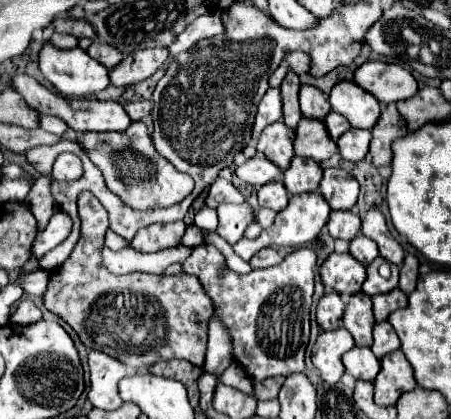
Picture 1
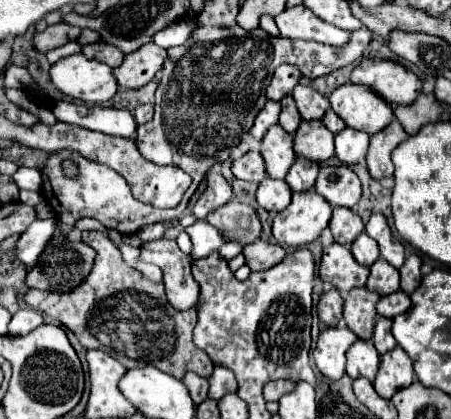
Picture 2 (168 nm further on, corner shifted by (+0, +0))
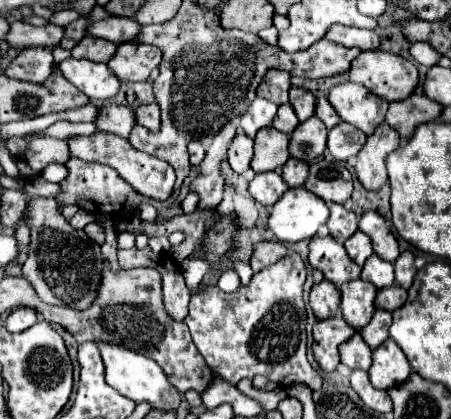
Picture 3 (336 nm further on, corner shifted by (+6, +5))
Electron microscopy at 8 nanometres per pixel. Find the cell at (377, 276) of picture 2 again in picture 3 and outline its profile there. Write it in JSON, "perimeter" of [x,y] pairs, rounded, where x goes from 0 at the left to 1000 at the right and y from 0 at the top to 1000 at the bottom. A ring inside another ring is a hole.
{"perimeter":[[[825,606],[803,640],[803,663],[825,673],[834,687],[860,687],[874,678],[874,635]]]}

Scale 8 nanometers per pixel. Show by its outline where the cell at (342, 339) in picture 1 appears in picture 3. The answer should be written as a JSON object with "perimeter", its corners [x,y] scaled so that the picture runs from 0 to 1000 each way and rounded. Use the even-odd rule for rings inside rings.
{"perimeter":[[[754,754],[705,764],[696,773],[692,835],[696,835],[701,864],[710,869],[714,883],[723,883],[723,888],[745,883],[745,874],[754,869],[749,826],[758,816],[767,816],[772,807],[780,807],[785,792],[789,788],[763,759],[754,759]]]}

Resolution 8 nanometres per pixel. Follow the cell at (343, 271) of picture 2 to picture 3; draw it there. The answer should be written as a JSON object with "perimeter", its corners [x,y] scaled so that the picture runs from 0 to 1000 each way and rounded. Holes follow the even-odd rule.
{"perimeter":[[[701,563],[687,573],[683,587],[687,587],[687,606],[683,606],[687,635],[710,644],[723,668],[741,678],[758,678],[798,663],[803,640],[767,611],[763,587],[736,573],[736,563],[723,568]]]}

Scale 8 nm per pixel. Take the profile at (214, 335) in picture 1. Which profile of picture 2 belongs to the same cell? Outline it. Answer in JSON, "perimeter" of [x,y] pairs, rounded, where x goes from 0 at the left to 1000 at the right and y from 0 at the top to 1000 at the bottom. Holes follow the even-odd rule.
{"perimeter":[[[475,866],[475,885],[461,909],[466,909],[466,947],[475,952],[497,947],[501,933],[519,938],[528,928],[519,890],[510,890],[510,881],[497,881],[497,871],[488,876],[488,866]]]}

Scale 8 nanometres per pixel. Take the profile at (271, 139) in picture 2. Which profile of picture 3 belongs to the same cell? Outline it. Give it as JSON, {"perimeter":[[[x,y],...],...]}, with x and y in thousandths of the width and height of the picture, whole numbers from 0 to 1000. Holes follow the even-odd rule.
{"perimeter":[[[594,301],[581,305],[563,329],[563,377],[559,406],[563,411],[621,411],[625,391],[643,377],[639,368],[639,325],[612,315],[612,305]]]}

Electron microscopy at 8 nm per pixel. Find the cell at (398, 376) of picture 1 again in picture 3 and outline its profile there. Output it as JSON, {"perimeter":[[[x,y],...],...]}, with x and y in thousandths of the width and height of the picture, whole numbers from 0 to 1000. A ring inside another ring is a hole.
{"perimeter":[[[860,807],[825,840],[825,874],[816,883],[825,921],[860,931],[869,916],[887,916],[909,893],[909,869],[891,831]]]}

